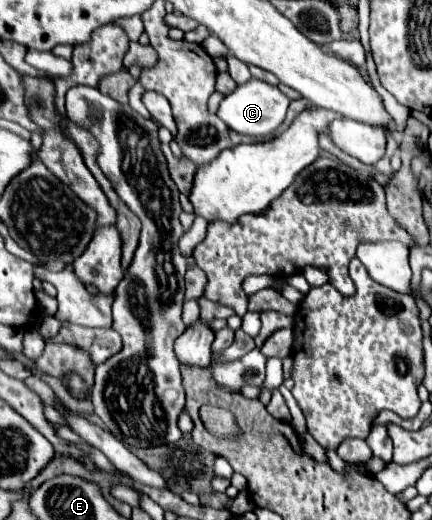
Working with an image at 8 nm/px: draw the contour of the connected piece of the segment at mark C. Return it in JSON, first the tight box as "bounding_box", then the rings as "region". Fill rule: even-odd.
{"bounding_box":[218,79,290,137],"region":[[[250,79],[242,85],[238,85],[230,95],[226,95],[218,107],[218,117],[236,133],[240,135],[250,135],[250,137],[264,137],[274,133],[284,117],[286,117],[286,109],[290,105],[290,99],[274,85],[268,85],[264,81],[258,79]]]}

